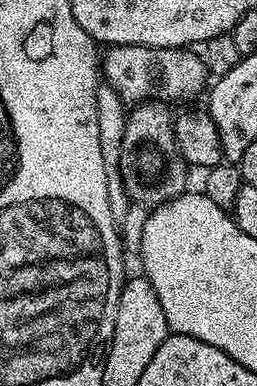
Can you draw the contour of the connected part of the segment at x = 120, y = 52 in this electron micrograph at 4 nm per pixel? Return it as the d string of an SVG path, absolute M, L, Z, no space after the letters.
M109 46L102 54L102 78L126 104L192 98L200 89L205 89L210 78L203 57L194 51L192 48Z

